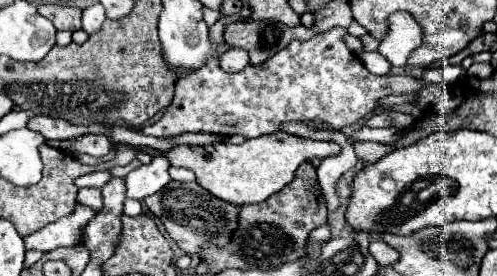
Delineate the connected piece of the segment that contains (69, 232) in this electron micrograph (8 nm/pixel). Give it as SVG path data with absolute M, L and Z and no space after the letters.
M77 202L75 210L71 216L59 218L57 222L51 222L49 226L37 230L35 234L25 238L25 248L27 250L41 250L41 252L49 252L55 250L59 246L77 246L79 242L79 228L83 224L87 224L89 220L95 217L97 212L91 208L87 208L85 204Z

